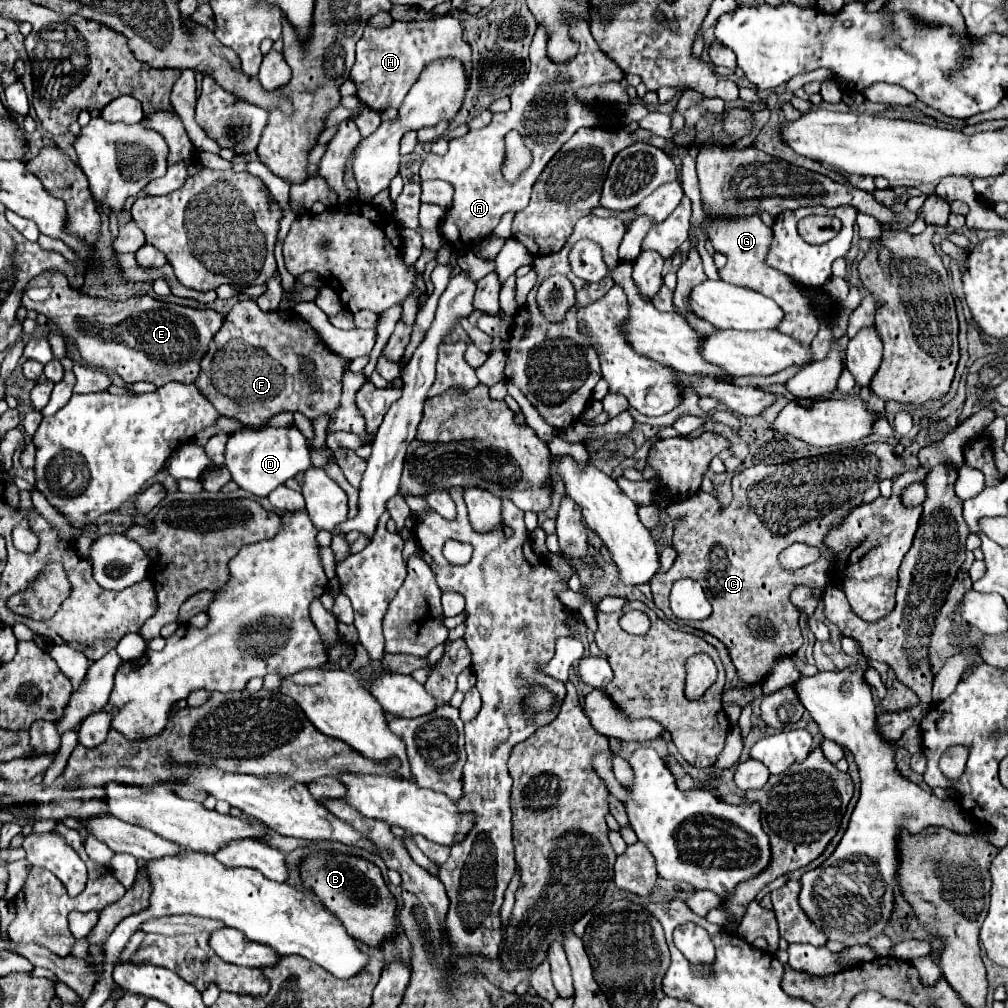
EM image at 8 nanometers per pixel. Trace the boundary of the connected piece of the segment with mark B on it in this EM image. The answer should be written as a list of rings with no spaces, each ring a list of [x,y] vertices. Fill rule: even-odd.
[[[314,853],[300,865],[300,877],[304,885],[310,887],[316,897],[328,909],[332,909],[332,913],[336,913],[348,935],[354,939],[364,941],[368,947],[376,947],[398,935],[396,899],[386,887],[380,869],[374,863],[360,857]]]

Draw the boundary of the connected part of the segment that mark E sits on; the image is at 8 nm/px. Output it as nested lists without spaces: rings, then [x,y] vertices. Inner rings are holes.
[[[58,272],[34,277],[22,295],[22,305],[50,321],[56,321],[62,333],[76,343],[82,359],[102,371],[118,373],[126,383],[150,381],[156,387],[164,383],[194,383],[200,361],[208,351],[208,343],[220,331],[222,315],[216,311],[188,309],[174,303],[156,301],[148,295],[130,297],[128,301],[110,303],[80,293],[72,293],[66,277]],[[46,291],[48,299],[40,305],[38,297]]]

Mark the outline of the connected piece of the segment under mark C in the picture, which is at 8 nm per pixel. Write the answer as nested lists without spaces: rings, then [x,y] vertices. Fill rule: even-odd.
[[[868,443],[868,445],[848,447],[848,449],[840,449],[840,451],[826,453],[826,455],[798,459],[798,461],[784,463],[784,465],[748,467],[732,477],[734,499],[726,509],[718,509],[716,513],[712,513],[712,497],[704,491],[698,491],[696,495],[692,495],[684,501],[672,503],[668,507],[668,513],[674,517],[680,515],[680,519],[676,519],[676,529],[674,529],[674,539],[672,539],[672,547],[678,551],[678,557],[670,571],[656,573],[656,577],[650,583],[656,607],[660,607],[664,611],[664,615],[668,619],[673,619],[677,625],[690,625],[694,629],[702,629],[704,633],[710,633],[716,639],[720,639],[728,647],[728,653],[736,667],[738,677],[746,685],[762,683],[772,673],[772,667],[778,659],[782,659],[786,655],[794,655],[802,647],[802,633],[800,633],[800,625],[798,625],[800,615],[796,613],[796,609],[792,609],[790,591],[796,585],[812,585],[814,589],[826,587],[832,577],[830,575],[832,553],[828,553],[828,549],[822,545],[826,533],[832,527],[840,525],[844,521],[844,517],[850,513],[850,509],[874,501],[880,495],[878,493],[880,481],[896,477],[898,471],[902,471],[902,461],[900,461],[900,457],[894,455],[892,445]],[[792,543],[806,543],[806,545],[820,547],[822,553],[826,553],[826,555],[822,555],[820,561],[816,561],[808,567],[802,567],[798,571],[784,571],[778,565],[778,553]],[[682,577],[694,577],[702,583],[704,591],[708,593],[708,601],[714,609],[708,619],[684,621],[676,618],[672,613],[668,604],[668,596],[672,583]],[[750,617],[760,617],[760,619],[770,621],[774,627],[774,637],[764,639],[764,641],[756,639],[748,627]]]

